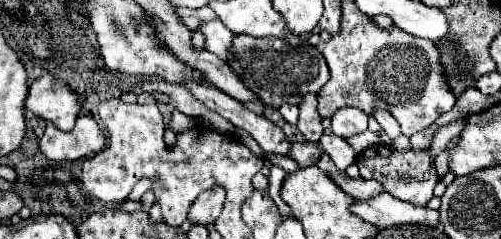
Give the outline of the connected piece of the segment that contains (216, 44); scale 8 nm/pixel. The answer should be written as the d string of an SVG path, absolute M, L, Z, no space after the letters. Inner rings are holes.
M213 20L199 28L199 32L205 34L205 50L215 52L223 62L231 60L231 38L235 36L231 30L227 30L219 20Z

